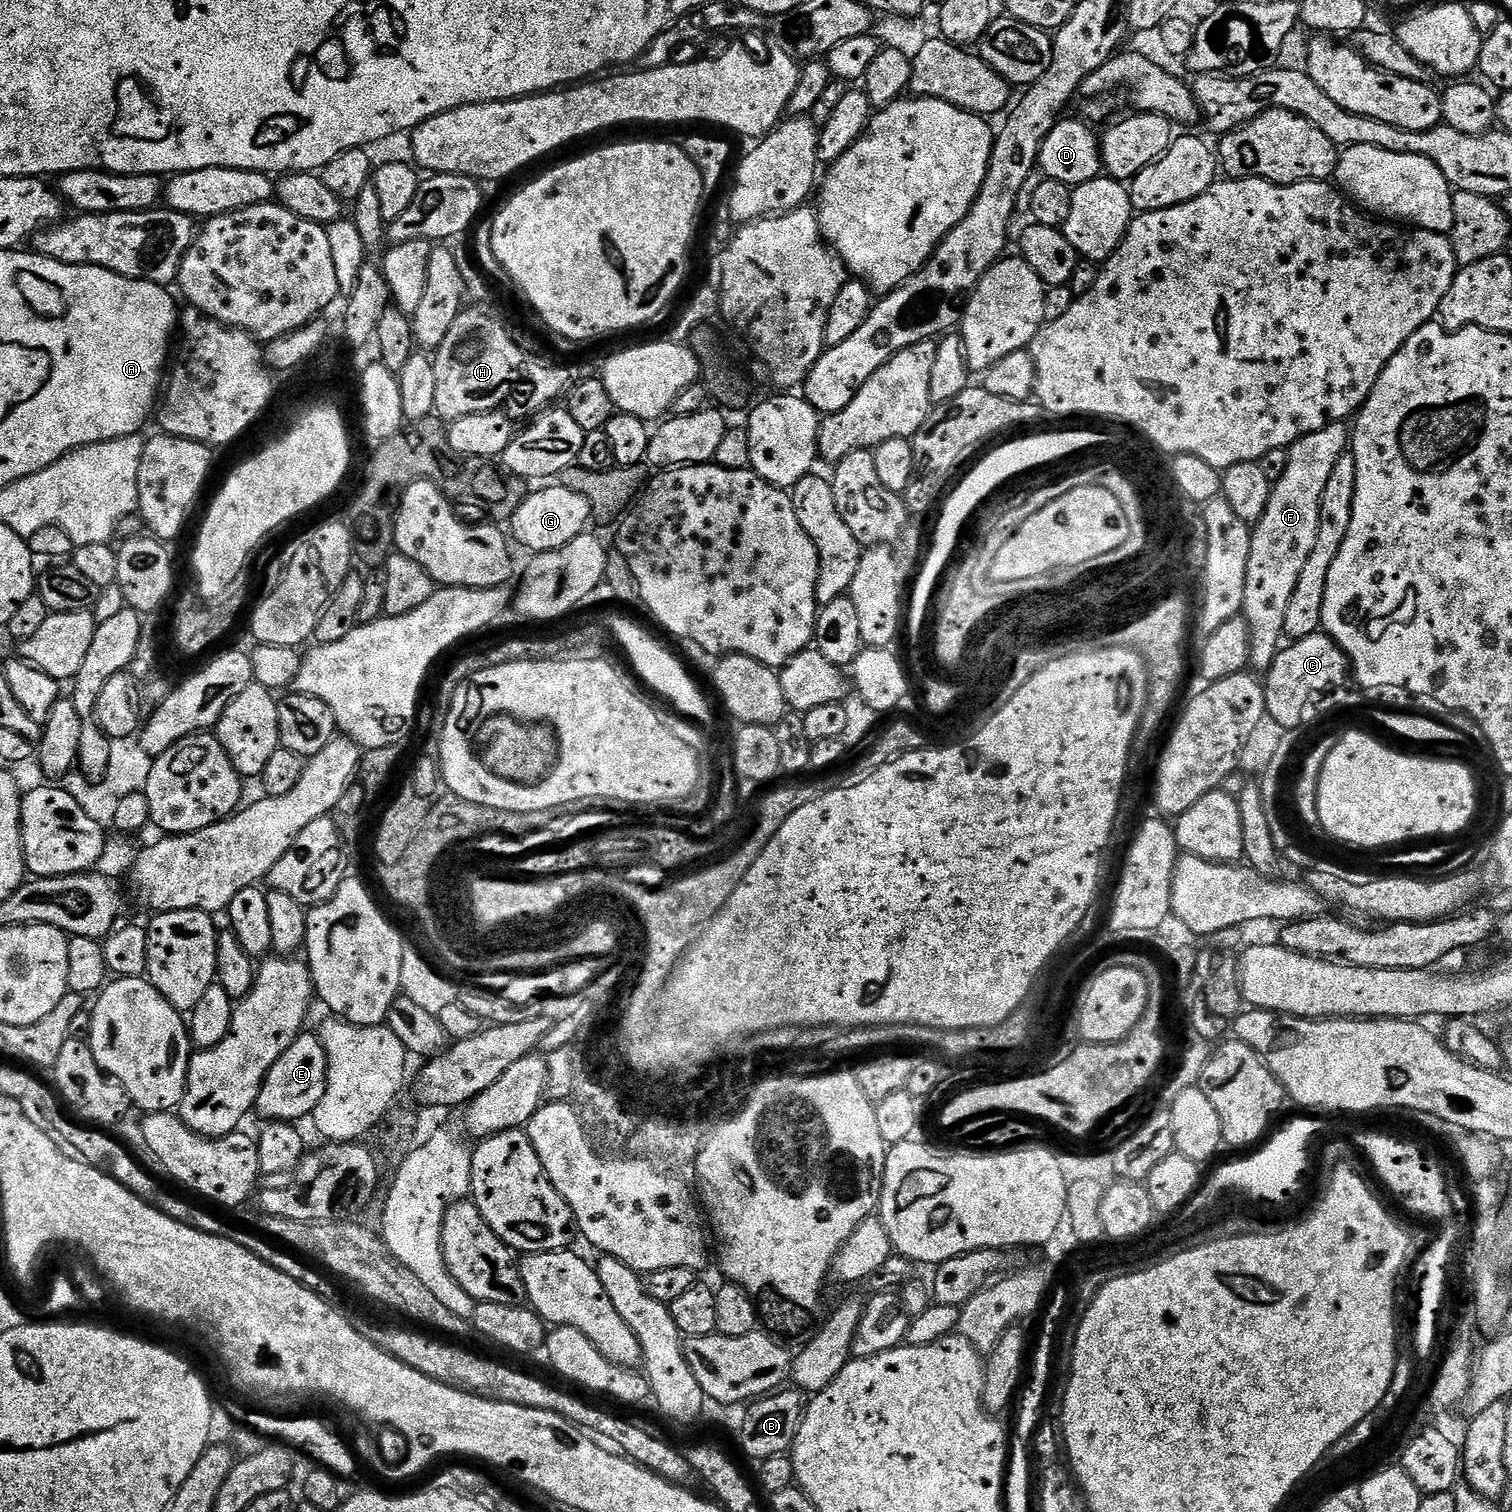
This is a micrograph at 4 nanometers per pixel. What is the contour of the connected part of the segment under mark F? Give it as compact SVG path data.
M1344 422L1331 424L1314 434L1298 437L1288 449L1286 474L1282 474L1282 478L1278 478L1278 482L1272 486L1270 502L1266 502L1266 514L1262 514L1262 518L1252 528L1250 558L1246 562L1246 594L1242 594L1244 607L1242 615L1250 630L1248 662L1253 669L1257 668L1255 669L1257 673L1266 673L1282 649L1282 641L1285 639L1286 610L1290 610L1290 597L1294 595L1294 589L1298 587L1298 578L1310 558L1310 550L1314 550L1314 542L1318 542L1322 490L1326 490L1326 481L1330 479L1330 473L1334 471L1338 458L1345 456L1349 448L1350 428Z

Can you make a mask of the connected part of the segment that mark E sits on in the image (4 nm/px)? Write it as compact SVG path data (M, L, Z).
M301 1031L300 1035L290 1042L290 1046L270 1066L266 1078L260 1087L260 1093L256 1099L255 1115L265 1116L265 1121L295 1122L303 1116L310 1116L322 1102L322 1094L326 1094L326 1082L328 1081L328 1055L320 1045L319 1035Z

